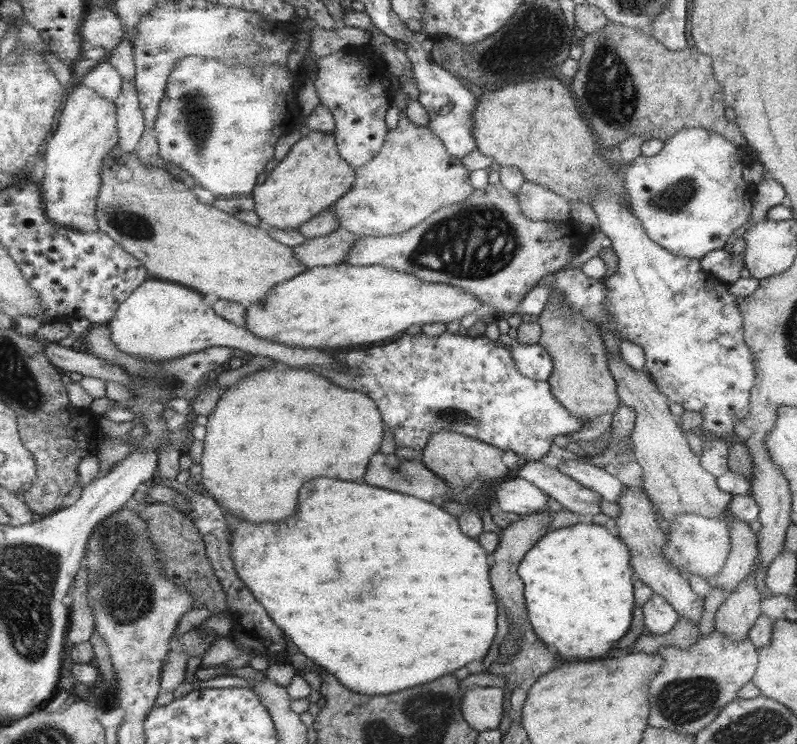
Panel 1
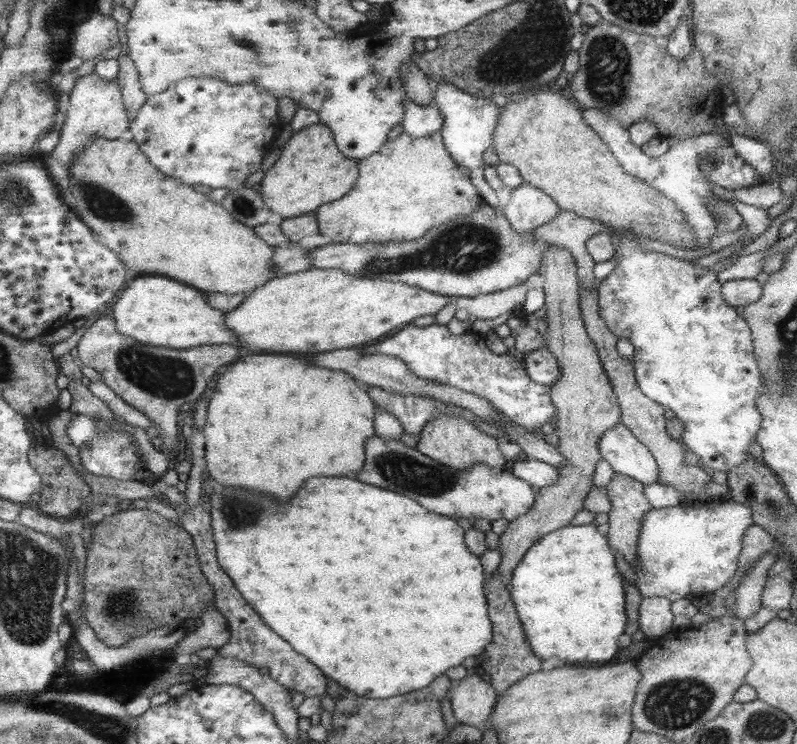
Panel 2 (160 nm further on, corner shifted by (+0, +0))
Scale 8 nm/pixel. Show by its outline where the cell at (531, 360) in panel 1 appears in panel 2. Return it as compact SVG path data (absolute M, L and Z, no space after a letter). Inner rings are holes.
M545 346L525 355L525 370L533 382L543 386L552 386L560 377L560 365L556 357Z

